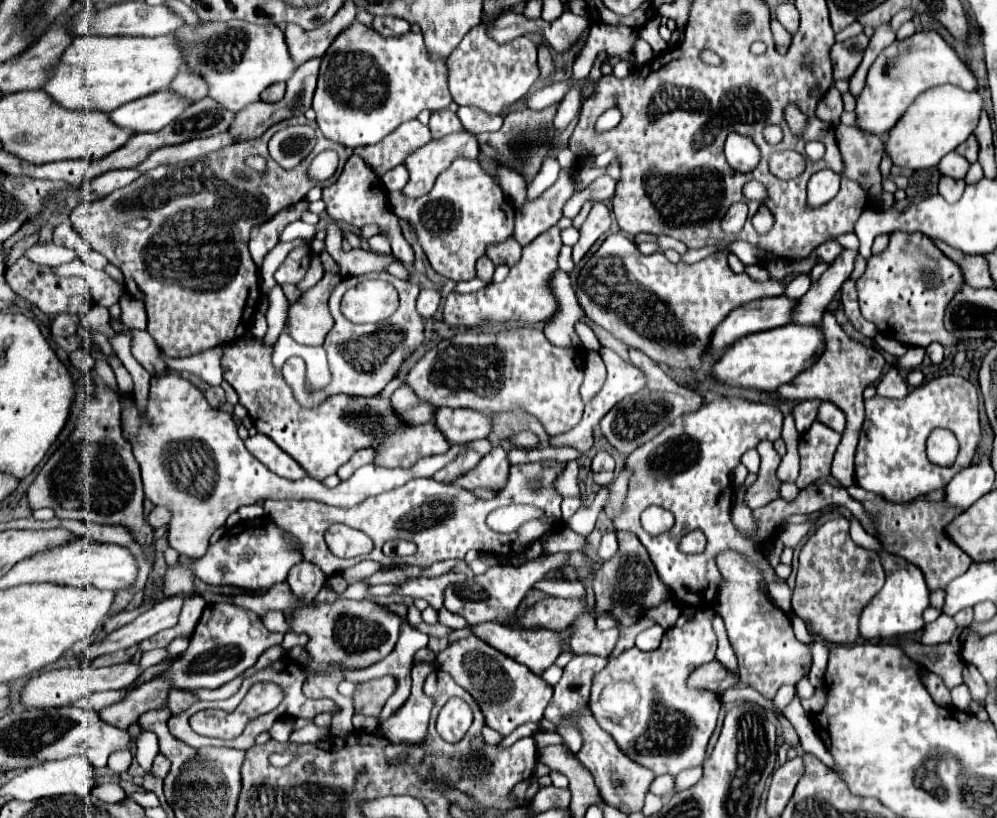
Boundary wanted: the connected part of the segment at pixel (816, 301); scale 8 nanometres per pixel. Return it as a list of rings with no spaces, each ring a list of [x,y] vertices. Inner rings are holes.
[[[844,249],[830,263],[830,267],[824,271],[824,275],[816,283],[810,285],[810,289],[804,297],[800,297],[800,315],[796,315],[794,323],[812,325],[812,323],[822,321],[824,311],[834,301],[834,297],[840,291],[842,283],[850,277],[856,257],[858,257],[858,251]]]

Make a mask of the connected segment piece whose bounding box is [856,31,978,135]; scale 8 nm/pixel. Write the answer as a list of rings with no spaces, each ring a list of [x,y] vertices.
[[[918,31],[904,41],[896,41],[886,47],[878,59],[872,63],[866,79],[866,87],[856,99],[856,115],[860,129],[876,135],[884,135],[890,131],[906,109],[914,103],[914,99],[930,87],[952,83],[962,87],[964,91],[976,91],[978,79],[970,71],[970,67],[958,57],[958,53],[942,39],[936,31]]]

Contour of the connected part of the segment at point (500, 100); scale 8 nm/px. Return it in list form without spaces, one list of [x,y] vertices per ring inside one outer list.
[[[484,19],[478,27],[472,27],[460,47],[446,59],[448,87],[452,100],[459,106],[478,107],[484,113],[504,115],[508,107],[528,95],[538,79],[536,43],[528,37],[516,37],[514,41],[500,45],[490,37],[488,23],[492,21],[494,19]]]

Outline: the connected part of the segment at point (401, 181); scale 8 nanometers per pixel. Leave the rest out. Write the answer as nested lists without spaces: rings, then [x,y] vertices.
[[[398,165],[394,169],[390,169],[384,177],[382,183],[386,187],[386,191],[394,193],[394,191],[402,191],[402,187],[408,183],[408,169],[404,165]]]

